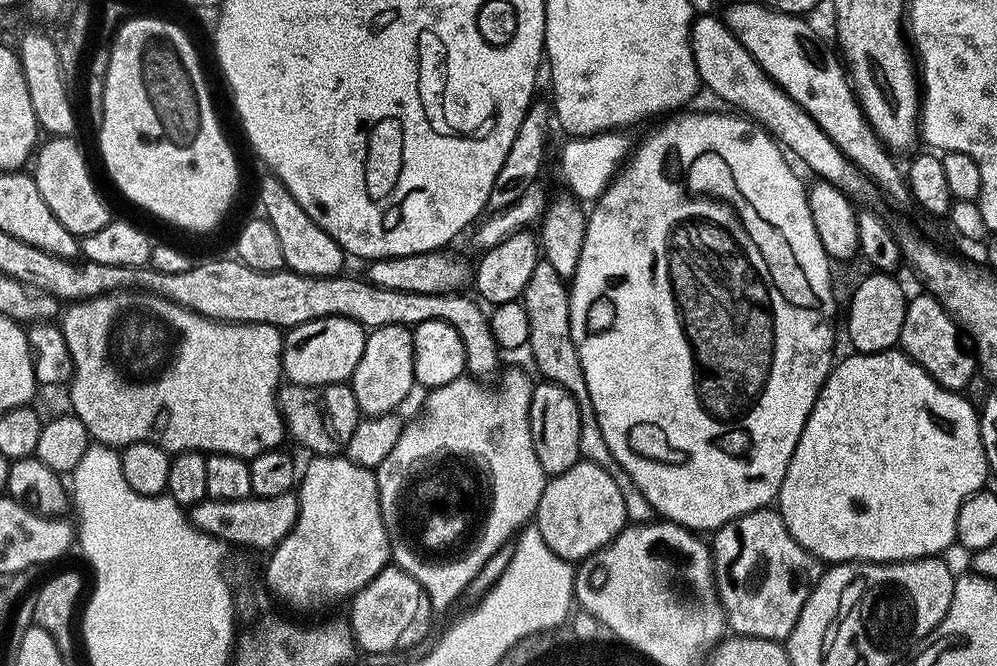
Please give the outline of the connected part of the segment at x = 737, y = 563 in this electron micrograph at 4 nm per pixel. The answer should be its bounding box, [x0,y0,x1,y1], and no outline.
[710,507,810,641]

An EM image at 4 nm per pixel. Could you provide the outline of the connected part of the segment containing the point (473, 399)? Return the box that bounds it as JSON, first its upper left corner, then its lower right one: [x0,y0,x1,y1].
[374,368,546,608]

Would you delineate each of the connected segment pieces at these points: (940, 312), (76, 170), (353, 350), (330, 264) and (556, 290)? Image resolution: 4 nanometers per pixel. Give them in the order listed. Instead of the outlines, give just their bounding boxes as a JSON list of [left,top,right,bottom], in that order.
[[898,294,978,393],[34,138,110,238],[283,316,366,384],[260,174,346,277],[522,260,596,434]]

